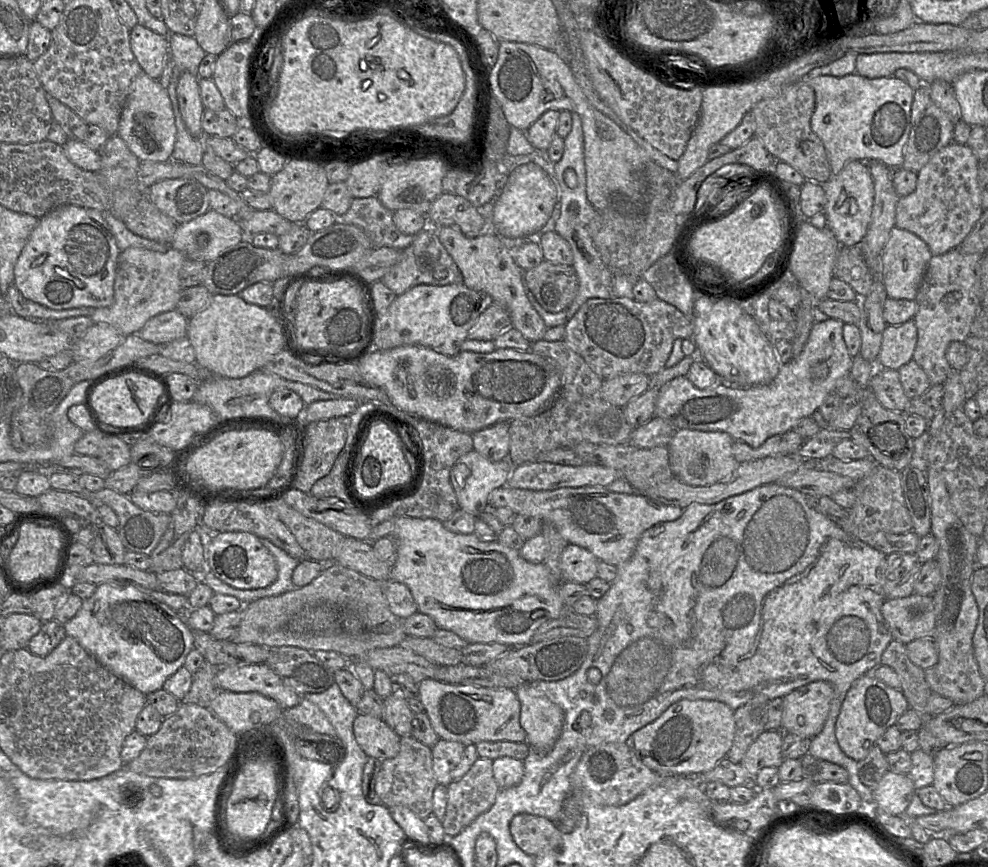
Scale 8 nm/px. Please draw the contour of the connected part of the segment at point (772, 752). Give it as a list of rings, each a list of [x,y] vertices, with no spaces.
[[[765,730],[749,746],[739,762],[749,775],[755,777],[763,767],[779,767],[783,762],[782,730]]]

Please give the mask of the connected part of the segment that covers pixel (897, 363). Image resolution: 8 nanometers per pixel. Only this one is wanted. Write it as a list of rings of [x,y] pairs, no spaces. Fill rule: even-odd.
[[[913,319],[899,325],[887,325],[876,367],[899,370],[913,359],[916,343],[917,328]]]

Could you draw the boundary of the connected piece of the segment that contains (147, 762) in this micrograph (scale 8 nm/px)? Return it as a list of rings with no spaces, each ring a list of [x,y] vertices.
[[[180,702],[177,711],[163,717],[160,729],[147,737],[140,755],[124,764],[129,770],[149,777],[197,778],[226,765],[238,750],[240,740],[209,707]]]

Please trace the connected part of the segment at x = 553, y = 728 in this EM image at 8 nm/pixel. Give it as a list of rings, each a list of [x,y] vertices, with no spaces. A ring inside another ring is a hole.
[[[525,683],[514,690],[521,704],[519,721],[526,732],[526,742],[538,753],[545,754],[549,752],[561,735],[565,720],[564,711],[561,707],[543,696],[541,692],[530,688],[530,683]]]

